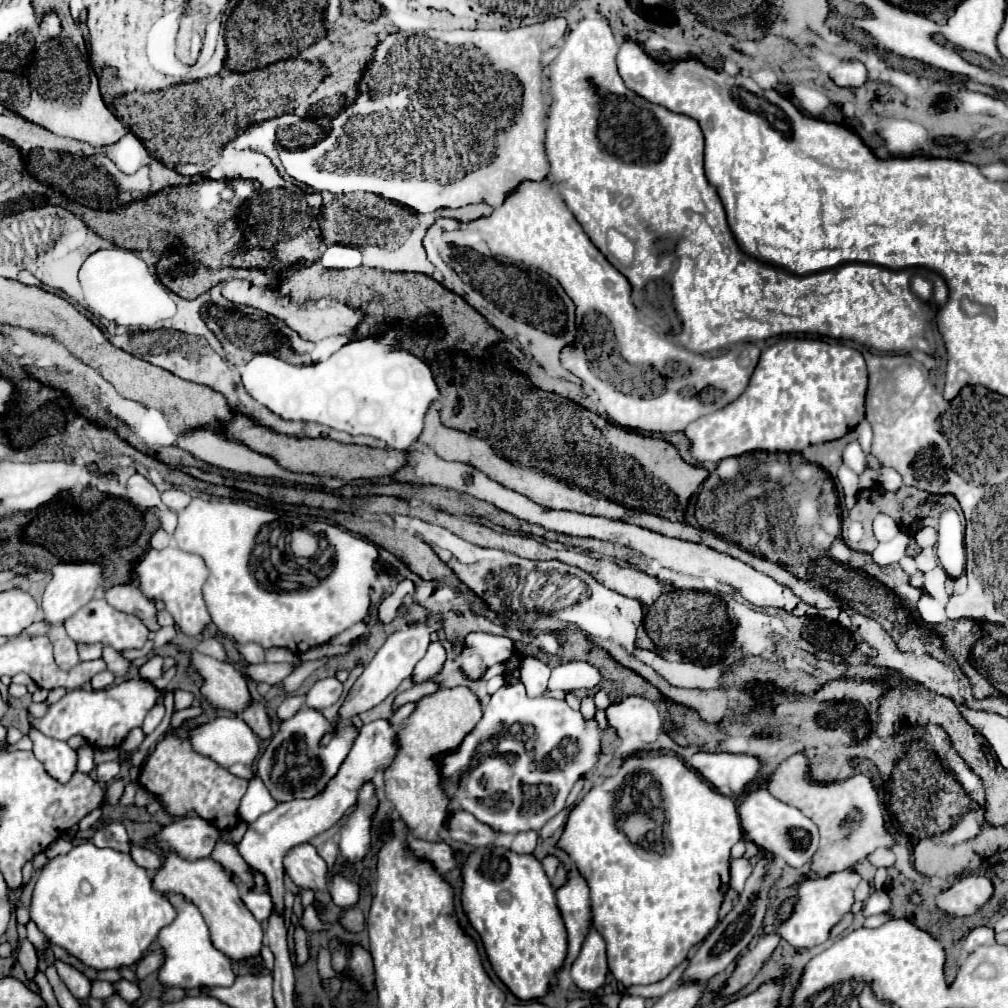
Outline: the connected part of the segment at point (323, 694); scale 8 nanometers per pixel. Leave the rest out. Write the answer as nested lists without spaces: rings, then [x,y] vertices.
[[[325,678],[325,680],[319,680],[319,682],[309,690],[305,704],[307,704],[309,708],[323,710],[323,708],[333,706],[333,704],[341,698],[341,692],[343,692],[343,684],[341,684],[337,678]]]

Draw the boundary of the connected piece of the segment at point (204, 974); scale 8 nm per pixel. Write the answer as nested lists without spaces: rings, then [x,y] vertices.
[[[175,892],[165,894],[165,898],[177,910],[177,918],[169,926],[161,928],[157,934],[157,942],[165,954],[165,960],[157,972],[159,984],[165,988],[185,988],[185,990],[205,988],[205,986],[209,986],[209,988],[231,986],[231,982],[235,978],[235,976],[231,976],[231,960],[217,948],[213,948],[207,924],[203,920],[201,912],[197,910],[197,906],[187,902],[181,894],[175,894]]]

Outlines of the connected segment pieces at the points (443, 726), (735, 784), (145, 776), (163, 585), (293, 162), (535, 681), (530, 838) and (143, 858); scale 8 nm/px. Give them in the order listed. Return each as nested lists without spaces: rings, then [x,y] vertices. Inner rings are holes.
[[[467,686],[439,688],[437,692],[419,698],[415,710],[397,730],[399,752],[391,766],[383,770],[383,784],[385,796],[399,812],[409,836],[421,840],[441,840],[439,832],[449,812],[449,798],[439,788],[439,772],[433,764],[433,756],[457,748],[457,744],[465,738],[465,732],[481,720],[481,712],[479,698]]]
[[[697,752],[689,766],[695,768],[717,792],[727,798],[737,798],[747,788],[759,770],[759,762],[753,756],[741,754],[707,754]]]
[[[167,736],[157,744],[155,752],[141,768],[139,782],[157,798],[161,798],[171,814],[183,816],[185,812],[195,810],[201,818],[209,820],[221,830],[231,830],[239,822],[239,798],[247,790],[247,780],[225,772],[225,768],[217,768],[213,760],[197,756],[197,752],[189,752],[189,744],[177,736]]]
[[[167,546],[163,550],[149,548],[135,564],[133,578],[139,584],[139,590],[145,598],[153,602],[163,602],[165,610],[173,616],[175,624],[183,634],[195,636],[201,634],[205,624],[209,624],[209,612],[205,608],[201,588],[209,576],[207,566],[203,564],[203,558],[191,552],[185,552],[177,546]]]
[[[551,18],[533,26],[519,26],[509,32],[433,30],[429,34],[411,36],[401,32],[389,34],[397,36],[395,50],[389,50],[389,44],[375,46],[373,58],[365,66],[361,82],[357,84],[355,102],[345,106],[331,120],[329,134],[309,148],[279,148],[279,160],[293,180],[313,188],[315,192],[371,192],[421,214],[481,200],[489,206],[499,206],[511,188],[515,188],[521,180],[543,180],[547,176],[543,150],[543,106],[547,106],[547,96],[543,96],[541,84],[531,82],[531,76],[543,76],[539,68],[539,52],[555,46],[563,34],[563,18]]]
[[[525,658],[521,662],[519,676],[521,676],[521,682],[525,684],[529,696],[541,696],[545,692],[549,672],[551,672],[551,668],[537,658]]]
[[[519,832],[515,838],[513,838],[513,844],[511,844],[511,850],[517,852],[517,854],[533,854],[535,850],[535,844],[537,844],[537,832]]]
[[[131,846],[131,858],[135,860],[135,864],[139,864],[141,868],[145,868],[149,872],[155,872],[163,866],[163,856],[151,852],[145,846]]]

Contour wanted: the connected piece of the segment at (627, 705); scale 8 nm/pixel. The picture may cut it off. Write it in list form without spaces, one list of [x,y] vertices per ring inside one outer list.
[[[629,696],[617,704],[611,704],[605,714],[621,738],[637,736],[643,742],[653,742],[661,730],[657,704],[639,696]]]

